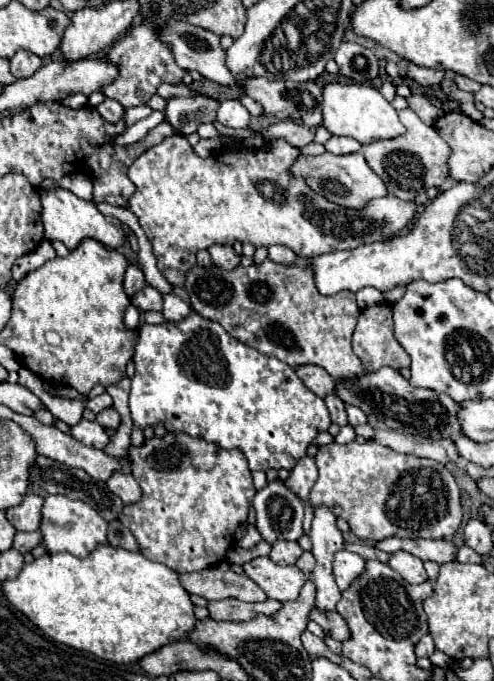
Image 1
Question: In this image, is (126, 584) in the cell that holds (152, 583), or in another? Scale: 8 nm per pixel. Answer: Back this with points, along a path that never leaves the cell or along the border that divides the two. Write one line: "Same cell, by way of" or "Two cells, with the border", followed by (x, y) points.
Same cell, by way of (151, 581)

